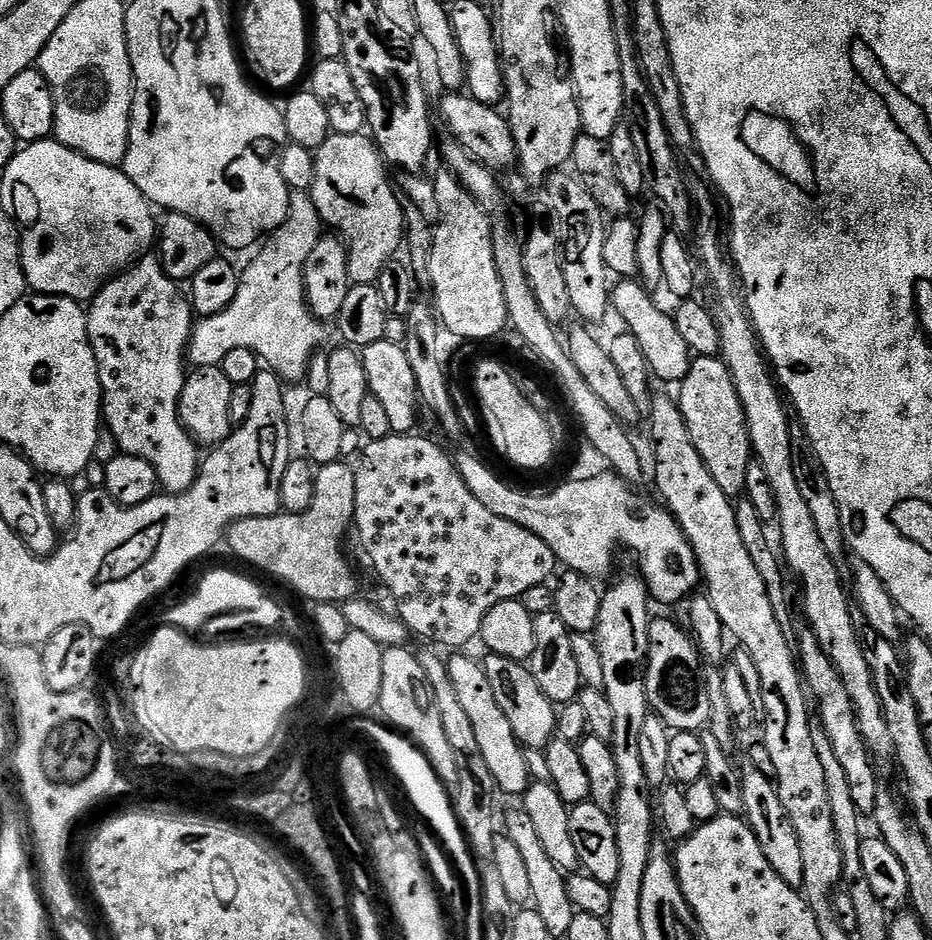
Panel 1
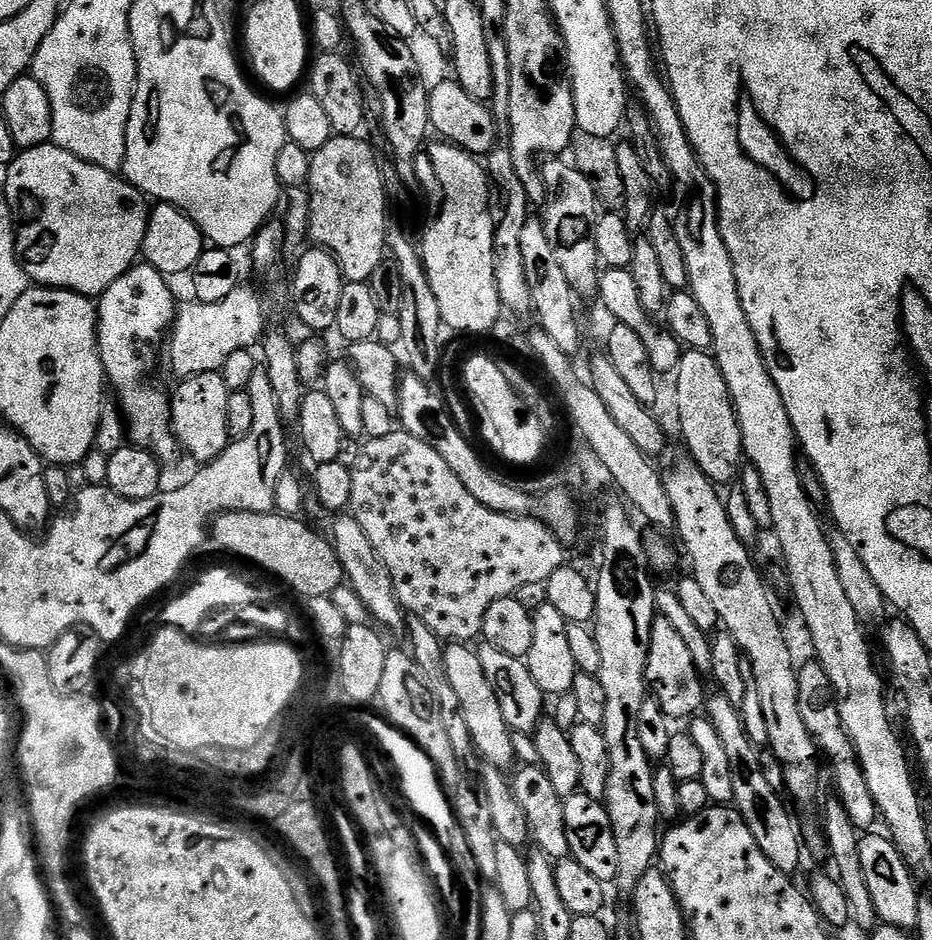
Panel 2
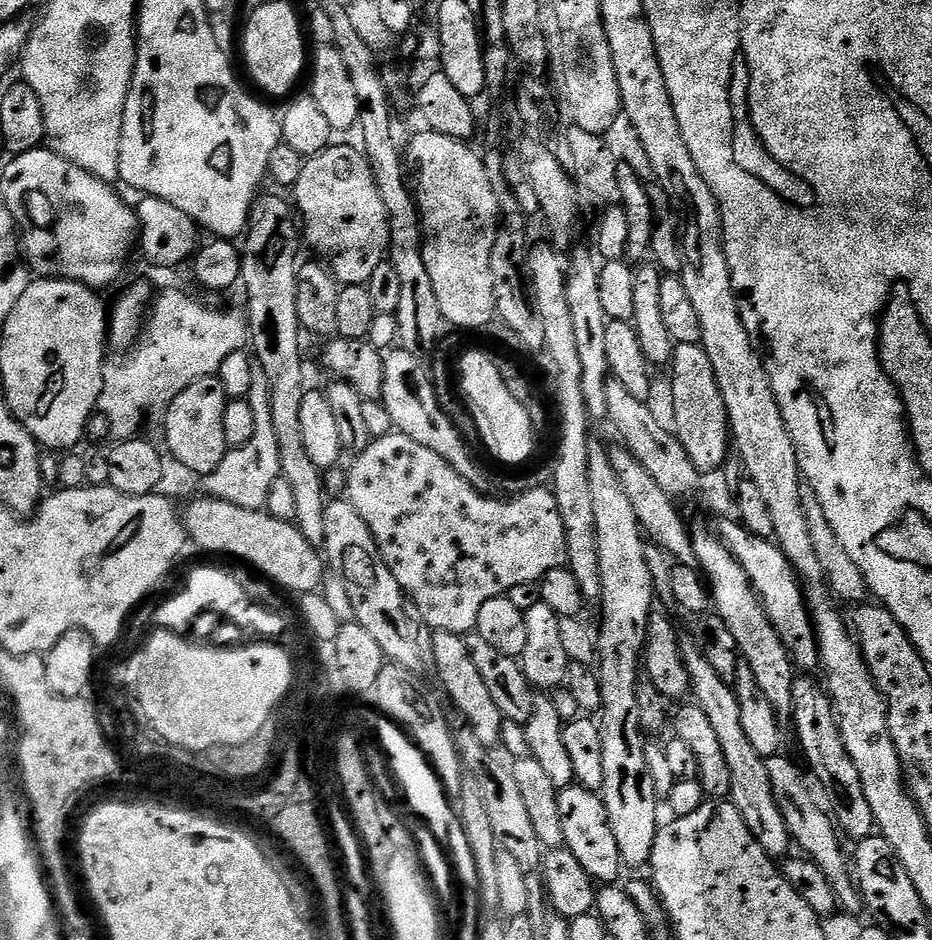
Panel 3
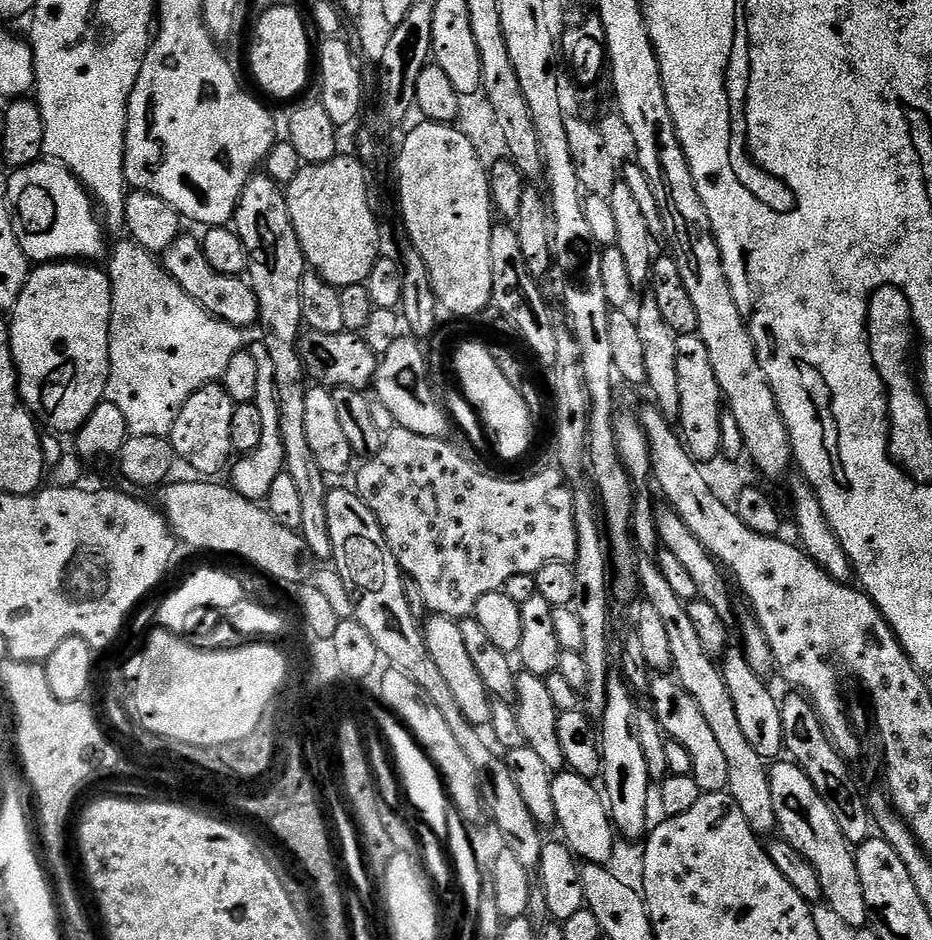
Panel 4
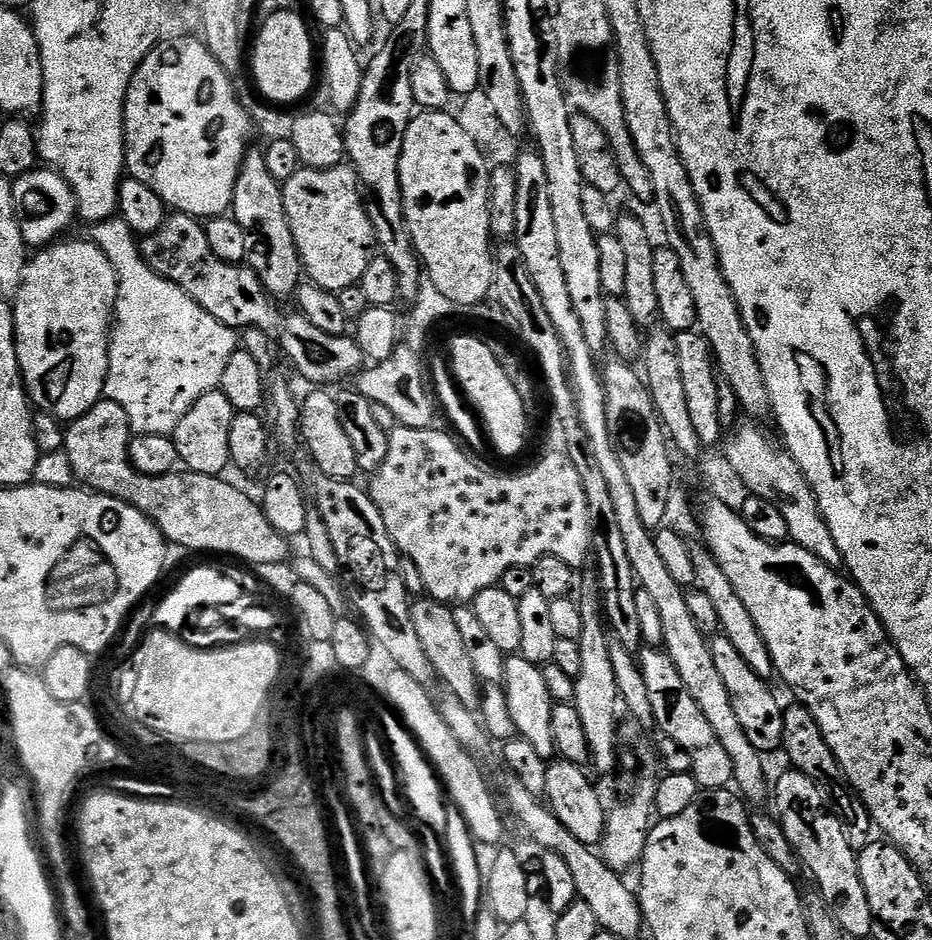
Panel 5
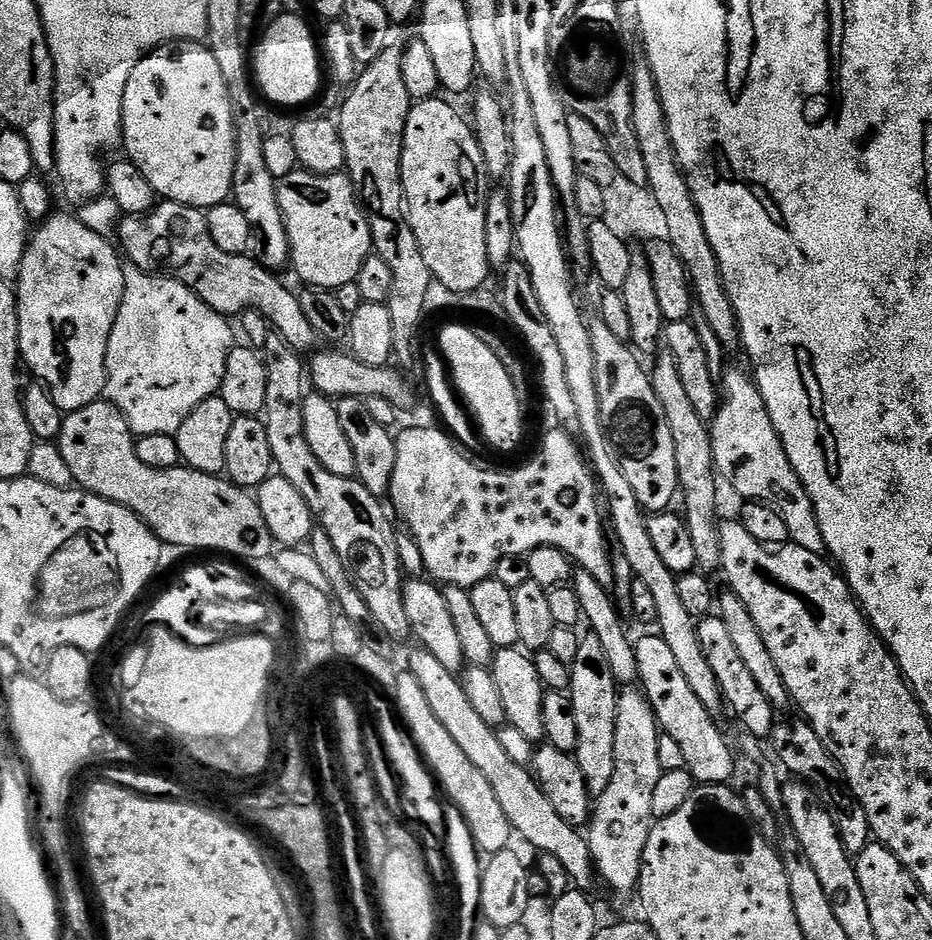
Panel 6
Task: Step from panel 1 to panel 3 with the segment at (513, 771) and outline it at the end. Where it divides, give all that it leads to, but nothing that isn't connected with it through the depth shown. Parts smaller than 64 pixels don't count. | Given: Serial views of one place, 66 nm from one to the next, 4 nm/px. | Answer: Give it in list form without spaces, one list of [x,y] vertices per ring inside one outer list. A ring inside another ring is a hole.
[[[436,632],[432,637],[430,658],[436,662],[436,670],[445,688],[460,707],[461,714],[468,719],[465,720],[467,727],[472,728],[484,744],[499,745],[500,731],[505,719],[501,716],[498,706],[494,706],[494,698],[490,698],[490,690],[486,688],[486,682],[482,680],[482,674],[474,664],[467,639],[464,636],[455,636],[452,632]]]

